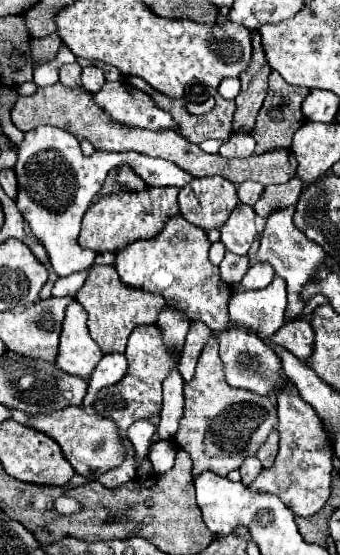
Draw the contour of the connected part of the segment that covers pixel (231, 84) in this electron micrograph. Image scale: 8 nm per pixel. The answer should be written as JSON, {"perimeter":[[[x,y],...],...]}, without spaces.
{"perimeter":[[[234,77],[234,79],[224,79],[224,81],[220,83],[218,91],[220,91],[220,95],[222,95],[224,99],[234,99],[234,97],[238,95],[238,91],[240,91],[240,79],[238,79],[238,77]]]}

